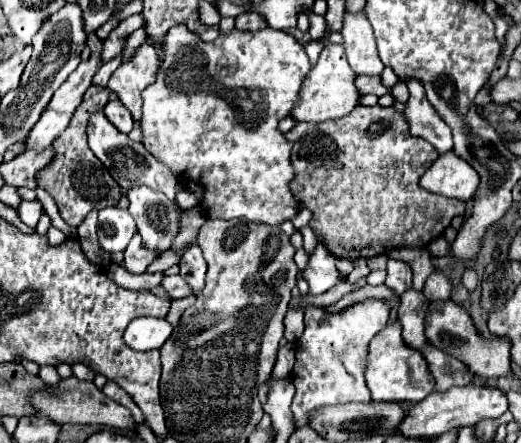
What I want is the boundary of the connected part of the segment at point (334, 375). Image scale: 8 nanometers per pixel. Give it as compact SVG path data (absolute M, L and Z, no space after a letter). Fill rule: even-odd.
M363 301L335 315L325 315L321 307L305 309L305 331L295 343L297 365L293 369L297 393L291 409L297 427L307 425L313 409L349 401L371 401L363 379L363 355L367 355L367 343L387 325L387 319L389 307L379 301Z

